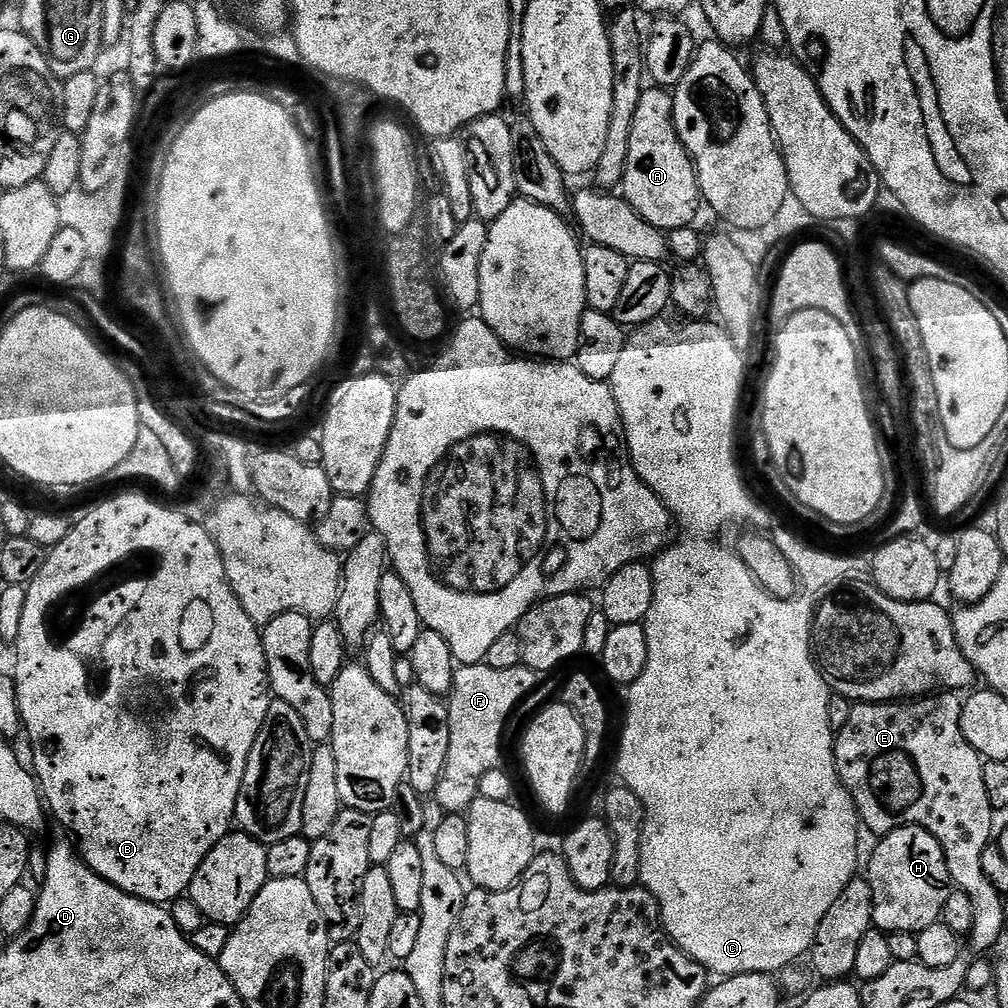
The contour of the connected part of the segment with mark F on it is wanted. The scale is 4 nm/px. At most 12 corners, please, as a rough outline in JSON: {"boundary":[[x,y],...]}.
{"boundary":[[459,665],[450,754],[434,799],[464,814],[501,767],[508,715],[532,668]]}

